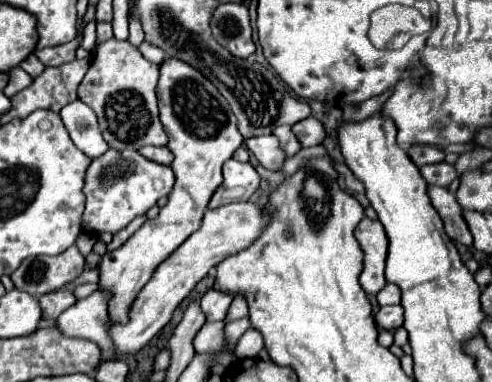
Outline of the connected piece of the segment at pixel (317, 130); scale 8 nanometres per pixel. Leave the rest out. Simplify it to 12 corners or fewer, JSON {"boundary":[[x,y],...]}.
{"boundary":[[313,116],[291,126],[301,148],[323,142],[325,130]]}

